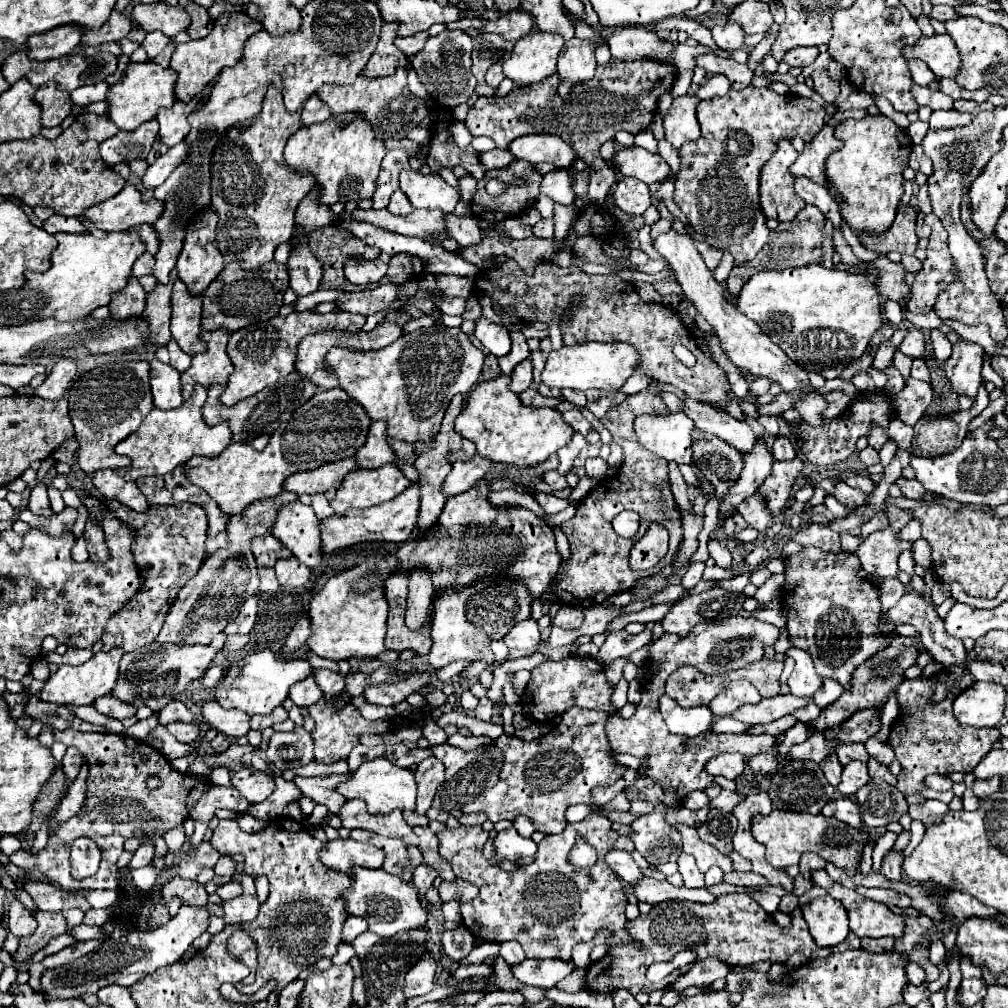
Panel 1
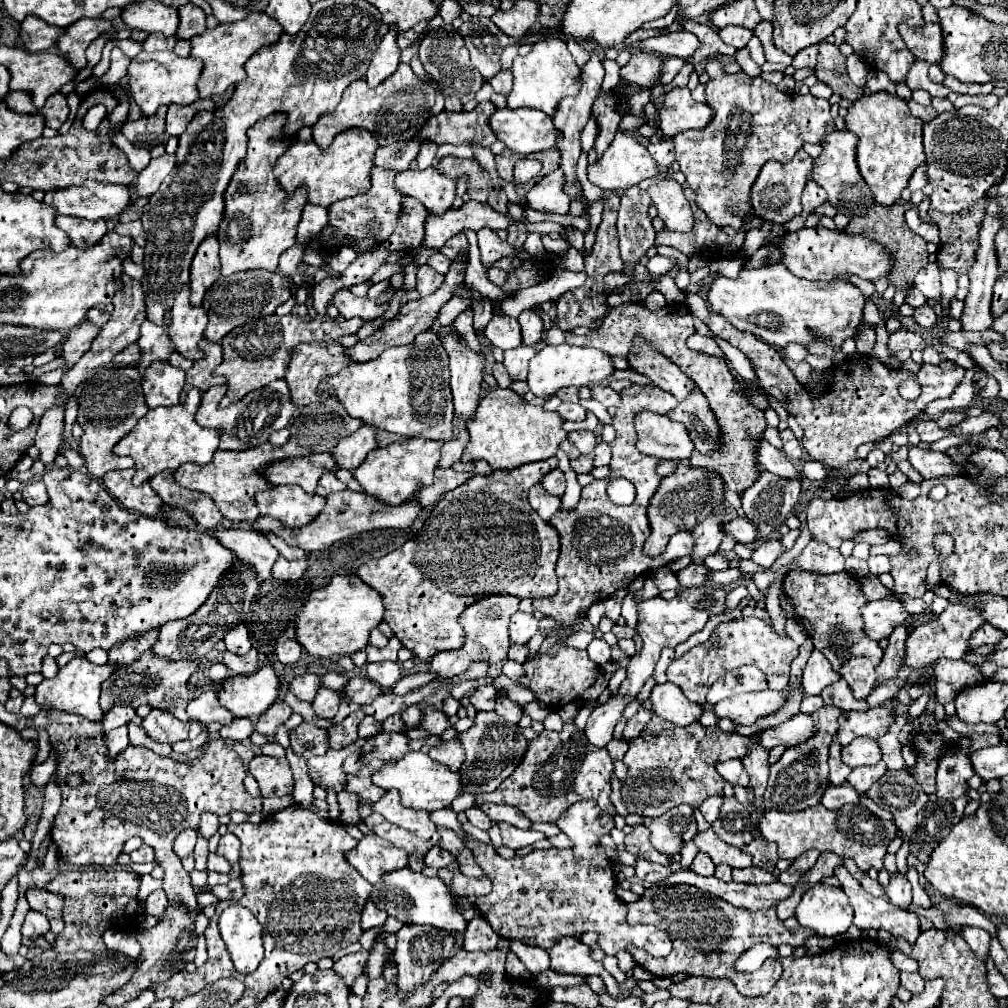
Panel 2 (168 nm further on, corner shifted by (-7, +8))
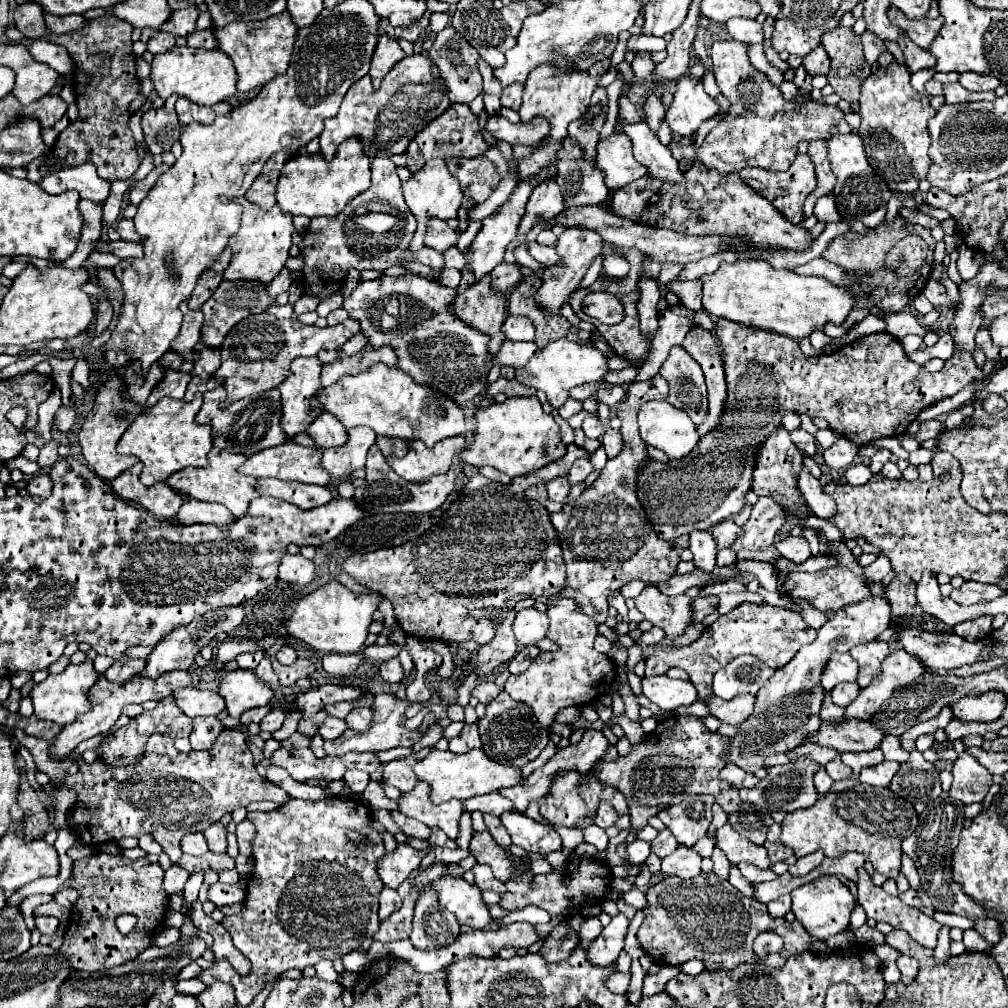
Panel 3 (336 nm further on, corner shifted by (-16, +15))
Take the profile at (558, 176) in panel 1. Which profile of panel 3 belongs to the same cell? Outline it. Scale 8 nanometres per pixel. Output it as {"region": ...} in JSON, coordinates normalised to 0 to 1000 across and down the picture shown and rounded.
{"region":[[[552,177],[540,179],[536,185],[530,187],[528,194],[522,202],[522,212],[516,220],[516,230],[524,230],[532,216],[548,216],[560,208],[560,190],[556,190],[556,185],[552,183]]]}

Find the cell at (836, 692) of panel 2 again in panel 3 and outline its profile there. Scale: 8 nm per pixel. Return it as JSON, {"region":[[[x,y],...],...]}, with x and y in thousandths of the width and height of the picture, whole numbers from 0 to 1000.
{"region":[[[835,677],[835,679],[831,679],[831,681],[823,687],[827,698],[829,698],[829,700],[837,700],[837,702],[839,702],[843,696],[847,696],[851,688],[853,688],[853,681],[851,681],[849,677]]]}

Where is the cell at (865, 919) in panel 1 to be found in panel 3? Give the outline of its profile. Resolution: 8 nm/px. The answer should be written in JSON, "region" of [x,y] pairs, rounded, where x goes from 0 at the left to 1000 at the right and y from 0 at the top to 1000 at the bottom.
{"region":[[[857,861],[851,863],[851,897],[857,901],[861,911],[867,911],[869,915],[881,915],[885,921],[899,923],[911,937],[919,940],[929,938],[929,929],[935,917],[917,905],[903,901],[891,889],[879,887],[865,875]]]}

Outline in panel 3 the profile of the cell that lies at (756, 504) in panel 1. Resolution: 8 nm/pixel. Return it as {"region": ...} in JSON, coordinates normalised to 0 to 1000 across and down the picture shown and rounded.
{"region":[[[718,516],[706,524],[706,530],[712,538],[712,544],[724,544],[724,540],[730,538],[730,532],[734,532],[734,522],[728,516]]]}

